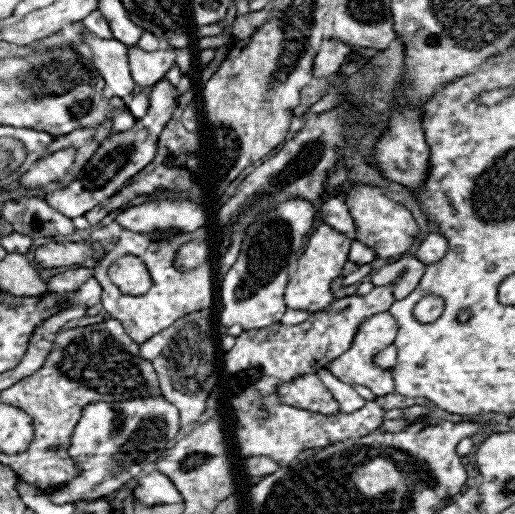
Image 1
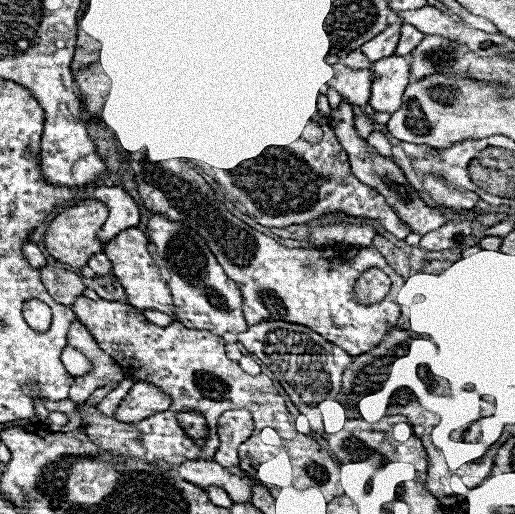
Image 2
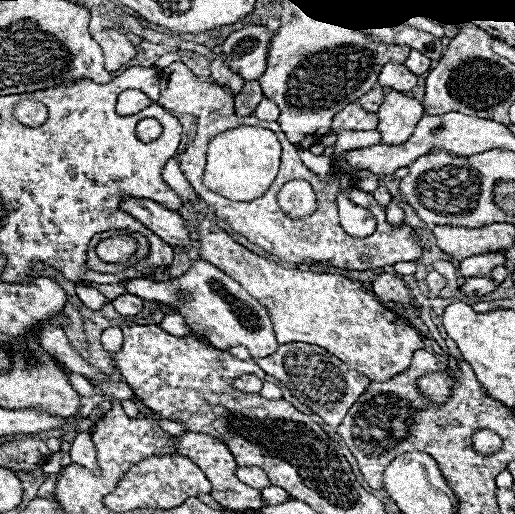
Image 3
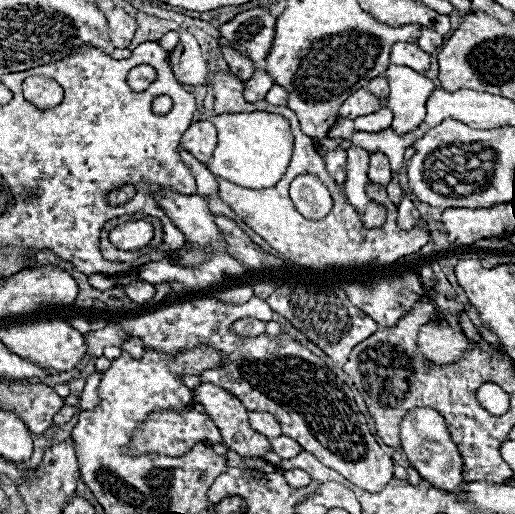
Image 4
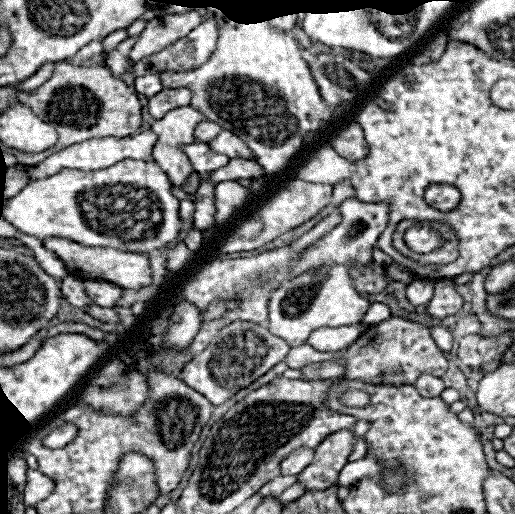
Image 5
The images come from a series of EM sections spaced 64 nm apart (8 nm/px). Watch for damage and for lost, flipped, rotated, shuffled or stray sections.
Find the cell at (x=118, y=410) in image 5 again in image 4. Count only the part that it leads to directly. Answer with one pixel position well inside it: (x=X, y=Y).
(x=436, y=343)

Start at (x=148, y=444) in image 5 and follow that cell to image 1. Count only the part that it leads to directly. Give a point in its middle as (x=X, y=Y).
(x=109, y=367)

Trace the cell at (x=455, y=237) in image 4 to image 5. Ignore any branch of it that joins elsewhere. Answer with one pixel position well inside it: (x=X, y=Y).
(x=125, y=270)

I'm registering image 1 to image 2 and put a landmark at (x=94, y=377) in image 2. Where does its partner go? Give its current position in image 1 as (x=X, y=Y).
(x=365, y=372)

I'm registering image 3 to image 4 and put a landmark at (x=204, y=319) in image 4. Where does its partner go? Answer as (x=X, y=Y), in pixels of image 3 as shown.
(x=196, y=371)

